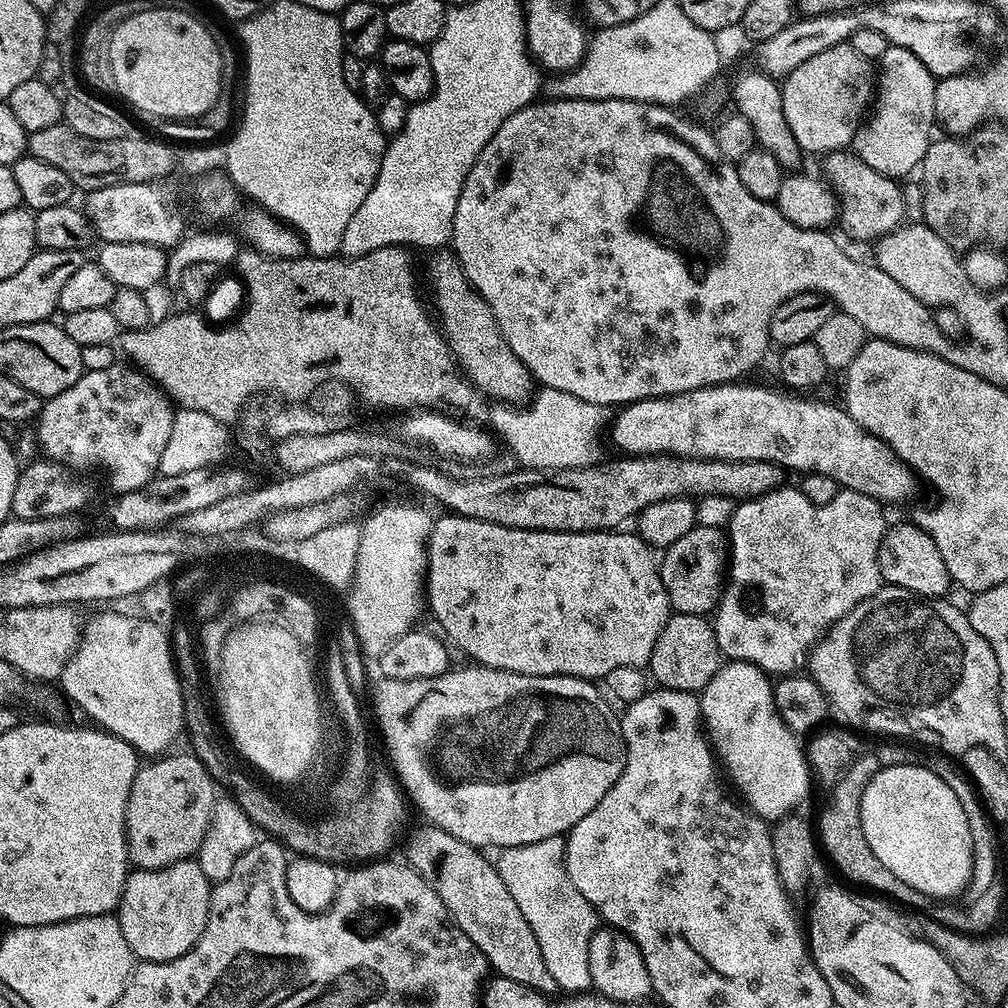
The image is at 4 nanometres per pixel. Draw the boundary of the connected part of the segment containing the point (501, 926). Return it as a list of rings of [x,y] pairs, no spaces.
[[[428,826],[425,827],[424,836],[414,836],[411,838],[409,844],[408,844],[408,857],[406,857],[406,862],[409,867],[412,867],[415,869],[417,873],[421,877],[423,877],[424,880],[427,880],[431,883],[432,888],[435,890],[435,892],[439,895],[440,898],[442,898],[442,902],[444,904],[444,908],[447,909],[449,917],[451,918],[452,922],[456,927],[462,929],[463,933],[466,934],[468,938],[472,942],[474,942],[477,950],[483,954],[483,956],[488,959],[488,963],[490,965],[491,971],[495,973],[497,976],[505,976],[506,978],[510,978],[514,982],[522,982],[522,986],[526,986],[527,988],[533,988],[536,992],[543,992],[545,994],[552,994],[557,991],[557,984],[550,976],[550,971],[546,968],[546,966],[543,964],[543,958],[542,958],[542,952],[539,949],[538,942],[534,938],[534,932],[530,930],[530,926],[526,922],[524,918],[522,918],[522,912],[518,910],[518,902],[514,902],[512,898],[510,898],[510,892],[506,890],[506,886],[502,882],[500,875],[496,872],[496,865],[493,863],[493,861],[490,859],[487,860],[487,855],[484,855],[479,849],[474,848],[470,846],[466,842],[462,842],[461,839],[454,838],[453,835],[446,834],[445,831],[443,831],[440,828],[437,828],[435,826]]]

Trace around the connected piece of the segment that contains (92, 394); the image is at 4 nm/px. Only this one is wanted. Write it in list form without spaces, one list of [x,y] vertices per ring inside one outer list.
[[[119,363],[111,364],[106,370],[94,370],[93,372],[85,372],[83,376],[78,378],[78,382],[74,382],[74,386],[70,386],[70,390],[62,390],[62,394],[47,397],[43,401],[42,407],[38,413],[38,419],[35,421],[36,440],[40,443],[40,448],[47,459],[55,461],[57,464],[72,468],[108,468],[108,472],[112,475],[113,493],[129,492],[130,490],[138,490],[143,484],[147,484],[159,473],[160,463],[162,462],[162,454],[166,450],[166,442],[170,439],[170,429],[174,427],[174,418],[176,412],[174,405],[168,395],[165,394],[163,388],[159,384],[154,383],[150,377],[145,376],[139,368],[135,366],[127,366],[128,368],[120,368]]]

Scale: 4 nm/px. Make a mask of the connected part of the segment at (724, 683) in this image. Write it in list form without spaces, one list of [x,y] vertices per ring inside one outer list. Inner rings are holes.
[[[728,660],[710,678],[704,691],[699,693],[700,715],[706,729],[708,743],[719,763],[728,771],[732,784],[741,792],[743,803],[751,808],[757,816],[769,822],[775,822],[781,816],[787,816],[804,800],[810,788],[810,769],[808,757],[796,733],[791,732],[782,722],[776,711],[776,694],[769,673],[750,662]]]

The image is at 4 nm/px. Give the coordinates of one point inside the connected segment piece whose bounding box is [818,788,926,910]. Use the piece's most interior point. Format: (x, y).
(840, 830)

